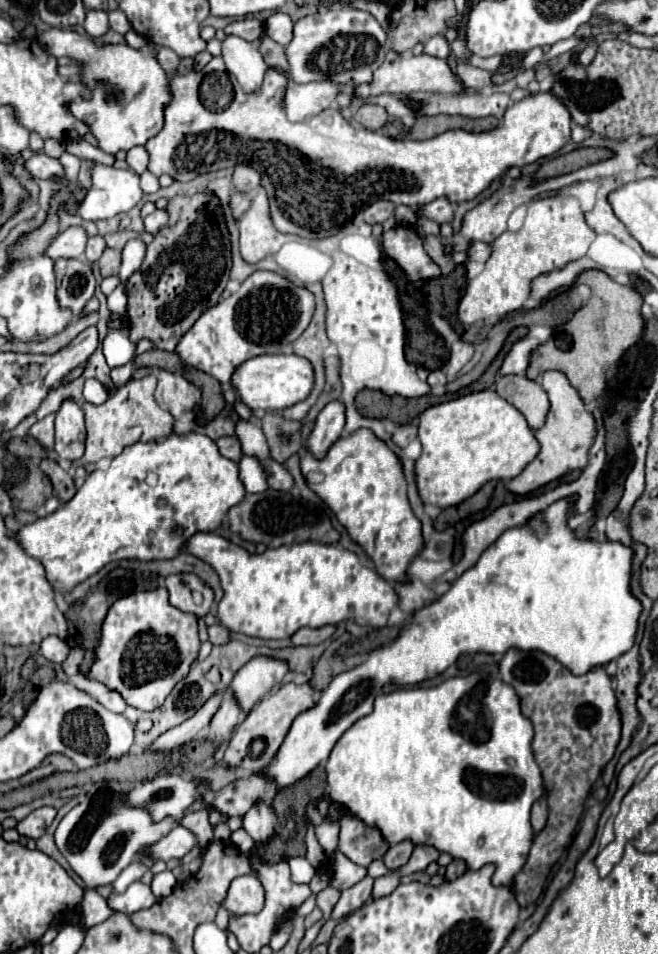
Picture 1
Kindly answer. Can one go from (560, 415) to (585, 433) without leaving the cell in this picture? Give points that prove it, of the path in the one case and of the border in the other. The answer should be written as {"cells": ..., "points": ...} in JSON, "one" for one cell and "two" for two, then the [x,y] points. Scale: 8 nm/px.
{"cells":"one","points":[[572,424]]}

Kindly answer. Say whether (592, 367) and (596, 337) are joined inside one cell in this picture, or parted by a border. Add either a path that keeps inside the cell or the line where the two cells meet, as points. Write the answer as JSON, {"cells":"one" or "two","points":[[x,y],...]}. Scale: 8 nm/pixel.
{"cells":"one","points":[[593,352]]}

